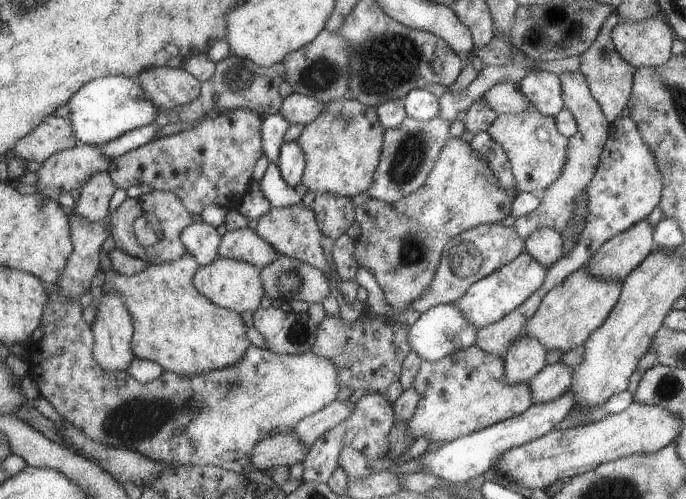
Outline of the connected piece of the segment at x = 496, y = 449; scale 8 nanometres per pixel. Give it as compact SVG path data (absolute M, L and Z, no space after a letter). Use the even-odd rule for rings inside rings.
M572 391L561 394L554 400L532 404L522 415L513 416L491 427L458 437L449 444L442 446L436 452L422 454L422 473L430 473L450 483L466 483L480 474L484 474L507 450L526 444L531 440L554 430L555 426L564 420L575 408L577 402Z

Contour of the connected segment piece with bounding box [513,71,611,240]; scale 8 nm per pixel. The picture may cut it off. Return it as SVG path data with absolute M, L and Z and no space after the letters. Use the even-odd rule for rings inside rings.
M564 71L559 75L561 80L563 100L566 108L574 115L577 131L569 138L566 164L558 178L540 192L539 205L530 214L517 218L513 227L526 240L528 235L542 226L555 228L560 234L575 218L576 199L586 192L587 186L595 176L596 169L602 158L604 147L608 140L611 122L604 116L603 109L595 95L591 92L590 82L582 73Z

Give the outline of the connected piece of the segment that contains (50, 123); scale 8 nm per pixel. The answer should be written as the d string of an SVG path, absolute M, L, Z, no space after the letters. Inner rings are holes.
M47 116L34 131L30 131L15 143L16 156L42 164L58 151L72 148L78 144L71 120Z

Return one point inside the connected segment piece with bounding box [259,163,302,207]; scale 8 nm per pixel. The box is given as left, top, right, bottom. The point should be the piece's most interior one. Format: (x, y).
(280, 194)

